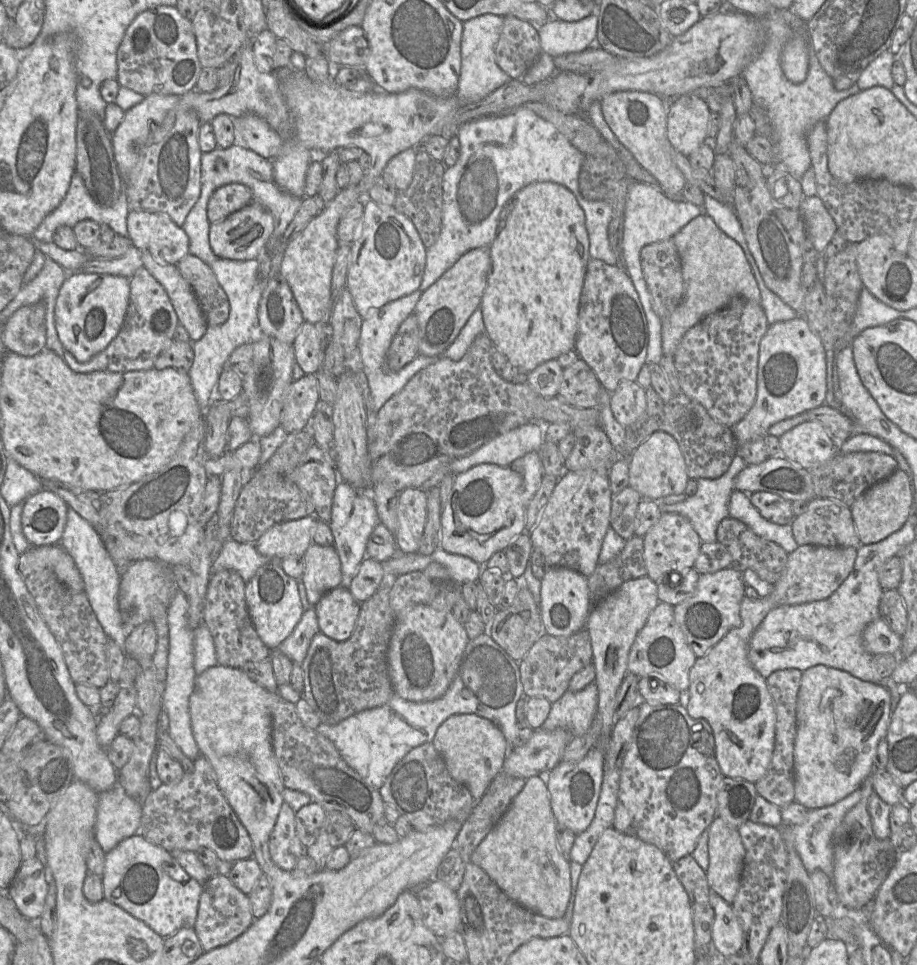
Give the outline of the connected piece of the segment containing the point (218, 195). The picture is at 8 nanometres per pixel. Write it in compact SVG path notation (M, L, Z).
M230 183L221 186L214 191L208 201L208 220L210 223L219 222L253 200L252 190L244 184Z

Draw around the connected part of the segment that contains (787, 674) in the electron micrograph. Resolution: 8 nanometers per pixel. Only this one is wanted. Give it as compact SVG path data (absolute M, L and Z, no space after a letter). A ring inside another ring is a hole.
M781 669L766 678L771 695L776 723L775 745L772 759L766 774L755 783L756 792L766 801L783 808L794 801L794 744L796 737L796 703L802 672L798 669Z

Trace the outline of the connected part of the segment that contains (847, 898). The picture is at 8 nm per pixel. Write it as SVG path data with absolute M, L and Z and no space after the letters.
M870 777L859 789L861 790L860 801L846 813L832 837L834 859L832 880L837 898L842 906L854 910L870 907L879 887L898 857L898 850L890 837L879 840L873 833L868 801L875 791Z

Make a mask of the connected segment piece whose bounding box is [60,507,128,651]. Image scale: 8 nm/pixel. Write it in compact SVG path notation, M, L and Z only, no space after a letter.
M68 507L67 521L60 544L73 558L79 570L84 581L84 591L106 636L124 651L128 629L122 622L118 604L121 570L108 554L99 533L74 509Z

